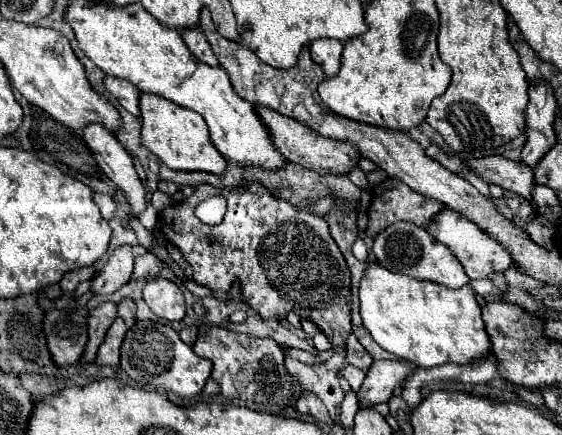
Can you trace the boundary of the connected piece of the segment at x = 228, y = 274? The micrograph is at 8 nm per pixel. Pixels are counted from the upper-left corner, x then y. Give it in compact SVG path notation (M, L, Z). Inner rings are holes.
M243 182L241 186L237 186L235 190L229 188L213 188L209 184L199 184L195 186L195 192L191 194L191 198L173 204L169 208L165 208L159 214L159 222L157 228L159 232L169 238L169 242L173 246L177 246L183 256L187 258L187 262L193 268L193 280L199 282L201 286L207 286L215 292L217 300L227 302L227 290L233 286L235 280L241 280L241 290L243 290L243 298L249 306L253 306L257 312L261 312L261 316L271 318L285 318L289 310L297 312L301 318L311 318L327 338L331 338L329 342L333 346L345 346L347 336L351 334L351 274L347 272L347 264L343 254L339 252L335 240L329 234L329 224L315 214L309 214L301 208L295 208L291 204L287 204L285 200L275 200L275 196L271 196L271 192L267 192L267 188L263 188L263 184L259 186L259 182ZM209 196L225 196L227 198L227 214L223 218L223 222L219 226L205 226L201 224L201 220L195 216L195 208L199 202L203 202ZM205 236L215 236L217 246L209 246Z

